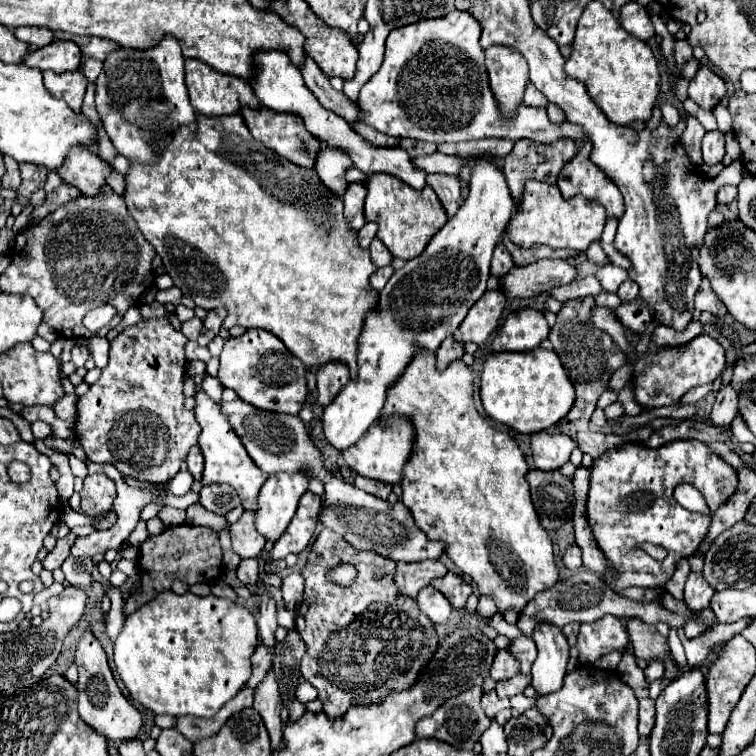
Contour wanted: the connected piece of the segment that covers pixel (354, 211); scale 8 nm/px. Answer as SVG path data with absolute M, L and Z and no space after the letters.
M351 182L343 194L343 202L345 202L345 218L349 220L349 226L359 230L365 224L365 216L363 216L363 202L365 202L365 182Z

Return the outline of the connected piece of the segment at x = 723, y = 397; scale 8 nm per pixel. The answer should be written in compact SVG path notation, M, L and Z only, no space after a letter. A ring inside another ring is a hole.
M723 386L717 394L709 420L715 426L731 426L735 418L737 418L737 392L733 392L731 386Z

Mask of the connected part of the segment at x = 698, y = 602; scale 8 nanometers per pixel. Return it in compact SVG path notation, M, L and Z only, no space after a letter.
M695 572L689 574L689 578L685 582L685 604L691 610L707 608L713 594L715 594L715 590L709 588L709 584L705 582L705 578L701 574L695 574Z

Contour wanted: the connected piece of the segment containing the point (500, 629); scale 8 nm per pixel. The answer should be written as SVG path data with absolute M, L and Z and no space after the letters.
M497 612L490 620L489 625L493 627L499 635L505 635L510 639L517 638L517 636L521 633L516 625L512 625L507 623L502 614Z

